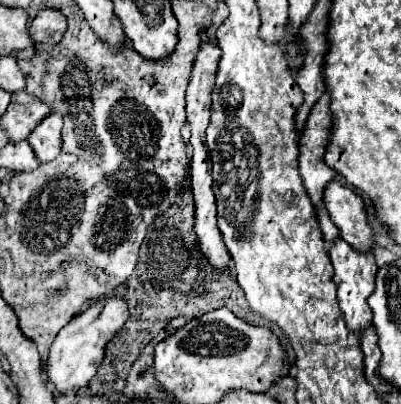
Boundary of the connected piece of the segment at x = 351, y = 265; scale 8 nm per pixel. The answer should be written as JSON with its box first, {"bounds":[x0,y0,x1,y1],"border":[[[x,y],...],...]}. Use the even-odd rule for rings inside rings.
{"bounds":[329,240,377,336],"border":[[[337,240],[333,244],[333,248],[329,250],[331,262],[333,262],[333,282],[337,284],[337,300],[339,300],[339,308],[345,316],[345,326],[351,334],[361,336],[361,332],[365,328],[371,326],[371,308],[367,304],[367,298],[375,292],[375,274],[377,274],[377,266],[373,260],[373,254],[359,254],[353,248],[349,248],[349,244],[345,244],[345,240]]]}

